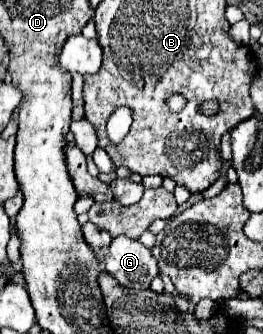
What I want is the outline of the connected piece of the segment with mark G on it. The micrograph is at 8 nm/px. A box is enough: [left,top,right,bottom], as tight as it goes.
[104,237,160,291]

